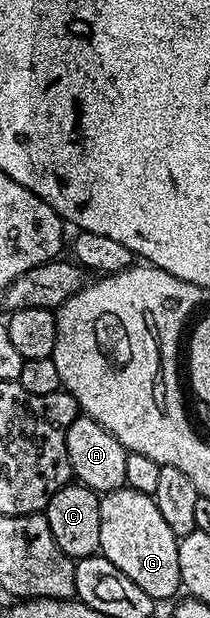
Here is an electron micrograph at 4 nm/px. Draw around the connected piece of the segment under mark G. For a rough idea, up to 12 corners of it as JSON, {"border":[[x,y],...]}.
{"border":[[153,495],[100,498],[100,553],[156,601],[179,594],[179,536]]}

